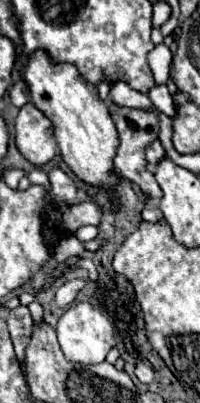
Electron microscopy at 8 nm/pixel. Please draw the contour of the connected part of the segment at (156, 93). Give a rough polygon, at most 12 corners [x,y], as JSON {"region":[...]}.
{"region":[[154,85],[148,91],[152,105],[174,115],[174,99],[166,85]]}

